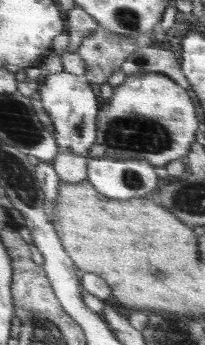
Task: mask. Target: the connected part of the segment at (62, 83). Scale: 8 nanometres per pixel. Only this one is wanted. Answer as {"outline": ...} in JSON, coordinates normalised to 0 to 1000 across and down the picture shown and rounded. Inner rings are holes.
{"outline":[[[317,203],[298,212],[244,214],[210,226],[195,261],[220,316],[254,336],[278,383],[268,394],[288,412],[293,441],[420,452],[473,400],[478,284],[459,261],[390,232],[390,220],[341,214]]]}

